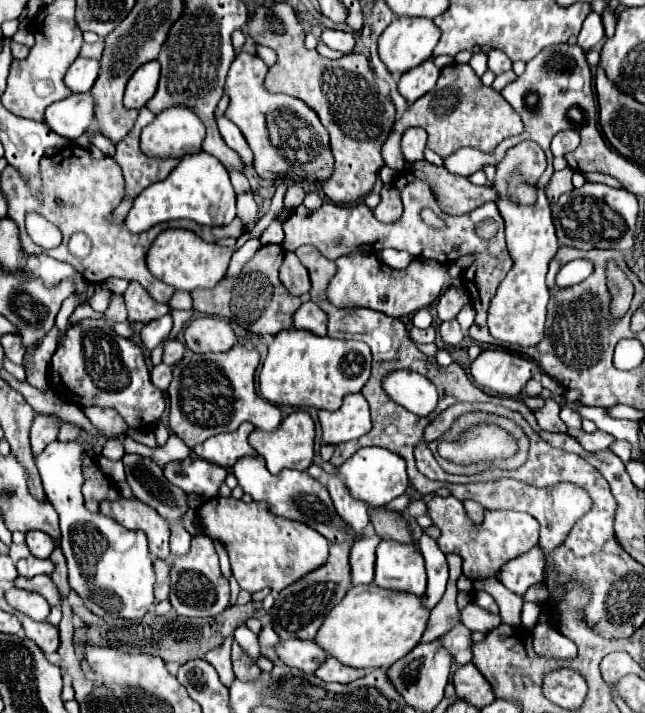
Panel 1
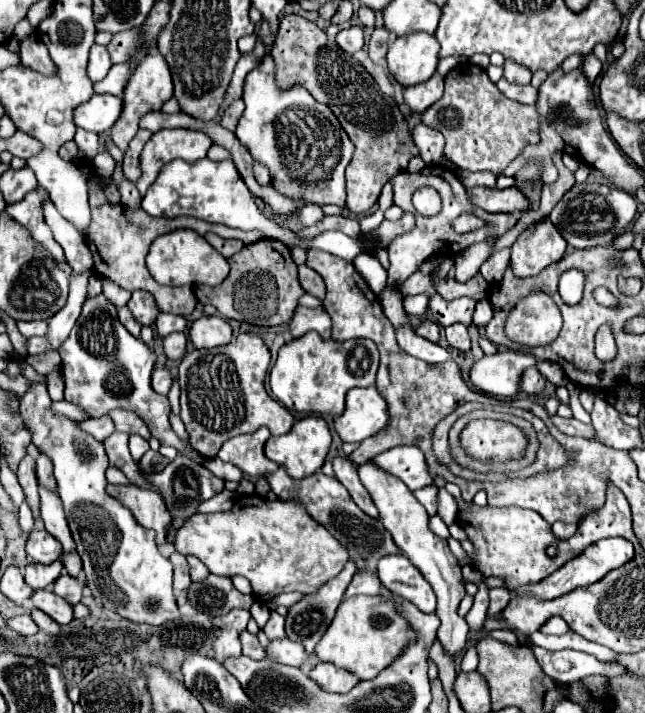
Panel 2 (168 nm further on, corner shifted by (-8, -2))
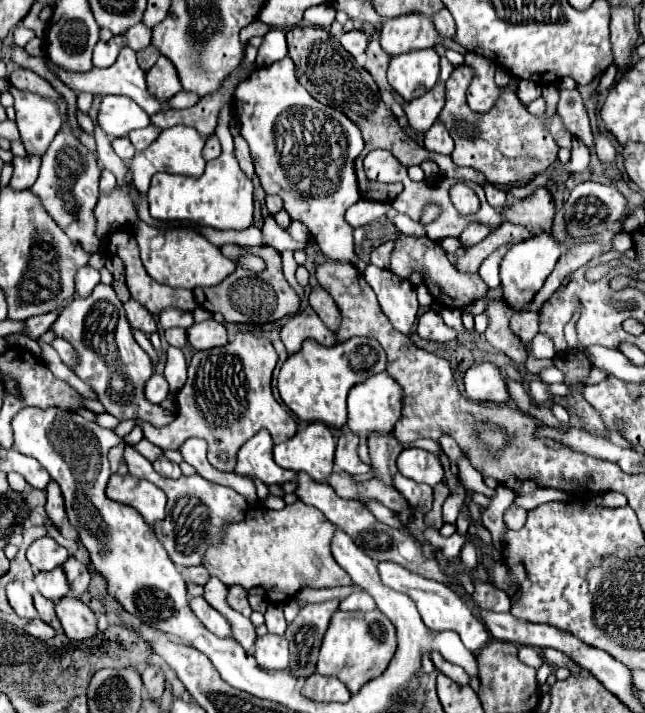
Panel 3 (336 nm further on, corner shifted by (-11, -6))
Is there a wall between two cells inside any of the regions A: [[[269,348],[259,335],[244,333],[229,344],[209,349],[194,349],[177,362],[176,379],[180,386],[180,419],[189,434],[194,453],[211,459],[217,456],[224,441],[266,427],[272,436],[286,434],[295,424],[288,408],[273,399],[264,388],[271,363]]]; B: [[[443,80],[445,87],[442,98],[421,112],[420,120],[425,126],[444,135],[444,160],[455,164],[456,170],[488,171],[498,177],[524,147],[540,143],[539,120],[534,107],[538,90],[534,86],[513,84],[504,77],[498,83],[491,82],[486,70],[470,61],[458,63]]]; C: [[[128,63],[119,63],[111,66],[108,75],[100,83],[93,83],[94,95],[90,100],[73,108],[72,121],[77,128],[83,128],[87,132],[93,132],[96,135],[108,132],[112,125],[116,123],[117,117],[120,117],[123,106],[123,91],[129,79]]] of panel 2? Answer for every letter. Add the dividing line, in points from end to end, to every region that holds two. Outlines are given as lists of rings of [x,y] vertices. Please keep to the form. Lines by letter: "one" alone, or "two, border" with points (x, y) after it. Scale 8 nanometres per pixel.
A: one
B: two, border (496, 83), (495, 85), (510, 99), (533, 105)
C: two, border (94, 93), (111, 93), (121, 96)

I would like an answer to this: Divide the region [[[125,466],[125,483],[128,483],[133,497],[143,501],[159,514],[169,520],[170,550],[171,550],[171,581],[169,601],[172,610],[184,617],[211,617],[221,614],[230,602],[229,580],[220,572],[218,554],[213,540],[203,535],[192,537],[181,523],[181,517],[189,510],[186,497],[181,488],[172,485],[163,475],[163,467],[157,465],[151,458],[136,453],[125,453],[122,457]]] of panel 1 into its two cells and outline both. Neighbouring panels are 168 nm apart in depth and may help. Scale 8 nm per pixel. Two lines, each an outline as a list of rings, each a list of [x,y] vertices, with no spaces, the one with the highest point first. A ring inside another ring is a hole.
[[[125,453],[121,460],[123,460],[123,466],[125,466],[124,482],[129,484],[133,497],[148,504],[151,508],[155,508],[163,518],[169,520],[171,555],[184,556],[188,554],[193,537],[185,530],[181,523],[181,517],[189,510],[186,502],[187,494],[181,488],[175,487],[164,478],[163,467],[157,465],[157,462],[153,461],[153,459],[140,456],[136,453]]]
[[[203,535],[192,538],[188,554],[172,556],[169,601],[175,613],[184,617],[211,617],[221,614],[226,607],[229,607],[229,580],[220,572],[218,560],[213,540]]]

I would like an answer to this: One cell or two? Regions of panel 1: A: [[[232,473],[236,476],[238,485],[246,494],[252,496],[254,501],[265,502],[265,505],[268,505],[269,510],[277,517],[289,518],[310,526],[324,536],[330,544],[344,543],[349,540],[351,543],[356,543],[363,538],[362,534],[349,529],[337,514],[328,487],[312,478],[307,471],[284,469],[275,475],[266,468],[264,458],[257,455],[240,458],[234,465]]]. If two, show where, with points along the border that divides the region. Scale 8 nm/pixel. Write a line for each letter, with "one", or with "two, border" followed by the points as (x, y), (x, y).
A: one

